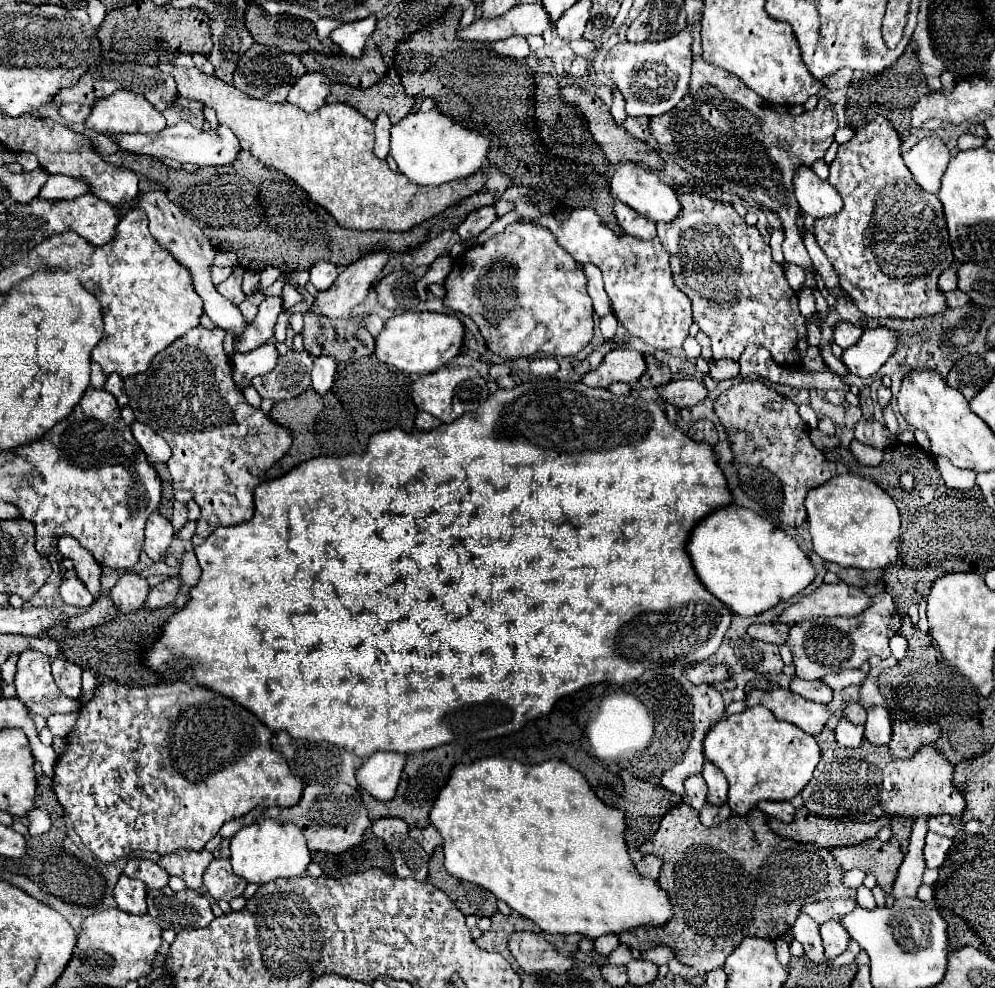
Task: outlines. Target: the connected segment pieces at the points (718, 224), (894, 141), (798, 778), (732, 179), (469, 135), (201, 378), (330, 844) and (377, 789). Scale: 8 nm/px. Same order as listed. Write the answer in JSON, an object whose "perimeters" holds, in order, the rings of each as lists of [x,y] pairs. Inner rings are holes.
{"perimeters":[[[[686,192],[678,194],[682,204],[680,214],[672,222],[658,224],[658,238],[662,246],[670,252],[670,264],[674,272],[674,282],[692,300],[694,322],[712,340],[712,358],[738,360],[748,342],[762,344],[768,348],[772,358],[780,366],[796,366],[806,354],[806,320],[798,310],[796,292],[788,286],[784,270],[770,256],[770,246],[762,240],[756,226],[748,226],[726,202],[714,202],[708,196]]],[[[876,116],[870,124],[866,124],[862,130],[858,130],[854,134],[854,138],[846,144],[842,144],[838,148],[838,156],[836,160],[830,164],[830,184],[836,186],[844,198],[844,208],[840,214],[836,216],[826,216],[826,218],[816,218],[814,220],[814,236],[818,240],[818,246],[824,250],[824,254],[828,256],[828,260],[832,262],[834,270],[840,274],[840,284],[842,288],[850,294],[850,298],[854,300],[854,304],[860,308],[862,314],[866,314],[868,318],[900,318],[900,320],[914,320],[914,318],[932,318],[936,314],[942,314],[946,310],[946,296],[940,292],[938,288],[938,276],[954,262],[952,256],[952,248],[950,248],[950,238],[948,238],[948,228],[946,228],[946,218],[944,218],[944,208],[942,202],[936,194],[928,194],[924,190],[920,190],[918,182],[914,180],[914,176],[910,174],[908,166],[902,160],[902,152],[900,152],[900,136],[898,132],[892,128],[892,124],[884,118],[884,116]]],[[[754,706],[754,708],[746,708],[740,714],[732,714],[726,720],[720,720],[716,726],[712,726],[704,738],[704,756],[716,768],[720,768],[728,780],[730,810],[738,816],[746,816],[746,812],[754,808],[760,800],[794,798],[810,782],[812,772],[820,760],[820,748],[810,734],[804,734],[800,728],[792,726],[790,722],[772,718],[772,712],[764,710],[764,706]]],[[[696,56],[692,62],[692,76],[688,94],[680,100],[676,110],[650,118],[650,134],[660,144],[660,150],[670,154],[676,164],[694,178],[732,192],[740,198],[754,198],[764,202],[782,218],[784,260],[806,268],[806,286],[814,288],[812,264],[802,238],[796,228],[798,202],[792,190],[792,178],[798,166],[812,166],[824,158],[834,142],[838,128],[834,108],[826,98],[818,100],[812,112],[794,116],[790,112],[774,112],[764,98],[748,90],[736,76],[704,62]]],[[[438,110],[408,114],[392,126],[390,154],[398,162],[400,172],[420,186],[438,186],[472,176],[484,164],[488,150],[490,142],[486,136],[460,126]]],[[[202,326],[192,328],[172,346],[162,350],[146,372],[124,380],[136,420],[152,426],[174,452],[168,460],[172,486],[176,490],[190,490],[202,508],[202,516],[192,538],[194,546],[200,546],[220,526],[234,526],[252,520],[254,488],[264,480],[264,472],[278,462],[292,444],[292,434],[288,434],[288,430],[276,426],[276,422],[272,422],[260,408],[252,408],[244,400],[242,392],[232,386],[232,366],[222,348],[224,336],[224,330],[206,330]]],[[[310,784],[304,788],[302,800],[292,808],[278,808],[276,820],[288,820],[304,830],[304,836],[308,838],[308,848],[316,852],[332,852],[340,854],[346,852],[352,846],[358,846],[362,842],[362,836],[366,828],[372,824],[368,818],[368,810],[362,804],[360,792],[350,788],[348,784],[336,784],[336,786],[322,786],[322,784]],[[340,794],[346,802],[340,806]]],[[[376,752],[370,758],[364,758],[362,766],[356,770],[360,792],[366,792],[378,800],[392,800],[404,762],[404,756],[388,752]]]]}

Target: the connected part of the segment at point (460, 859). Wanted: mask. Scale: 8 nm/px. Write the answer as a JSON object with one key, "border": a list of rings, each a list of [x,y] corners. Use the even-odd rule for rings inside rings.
{"border":[[[480,758],[472,764],[458,764],[448,780],[448,786],[438,794],[434,808],[430,812],[430,822],[438,828],[444,840],[444,866],[446,870],[466,882],[484,886],[490,890],[498,900],[504,900],[512,910],[522,914],[524,918],[530,918],[534,924],[540,926],[540,930],[550,932],[550,934],[582,934],[586,938],[598,938],[602,934],[616,934],[620,936],[622,932],[634,932],[636,928],[648,928],[648,926],[664,926],[672,918],[672,904],[668,894],[658,886],[656,880],[642,876],[626,848],[624,840],[624,812],[612,806],[606,806],[588,786],[586,778],[582,772],[574,770],[562,760],[546,760],[542,764],[522,764],[518,760],[508,760],[508,758]]]}

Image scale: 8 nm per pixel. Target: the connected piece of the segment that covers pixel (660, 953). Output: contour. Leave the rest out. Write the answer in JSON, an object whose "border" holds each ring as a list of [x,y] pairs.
{"border":[[[660,946],[660,948],[652,948],[652,950],[648,950],[648,952],[644,952],[640,958],[642,960],[650,960],[650,962],[654,962],[654,964],[666,964],[670,958],[675,958],[676,954],[674,954],[674,950],[668,950],[668,948],[664,948],[664,946]]]}

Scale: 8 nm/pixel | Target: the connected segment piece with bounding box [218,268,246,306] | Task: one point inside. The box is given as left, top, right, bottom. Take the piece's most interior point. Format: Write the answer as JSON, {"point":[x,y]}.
{"point":[232,288]}

